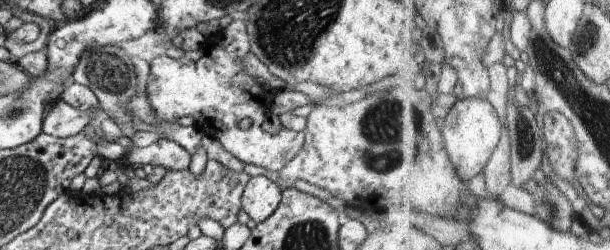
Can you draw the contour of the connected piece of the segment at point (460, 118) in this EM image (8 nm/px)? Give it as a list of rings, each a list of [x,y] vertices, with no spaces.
[[[487,97],[459,99],[444,120],[443,130],[453,163],[457,165],[461,177],[468,182],[487,169],[489,161],[493,159],[493,154],[497,153],[497,149],[500,148],[501,141],[505,137],[500,110]]]

